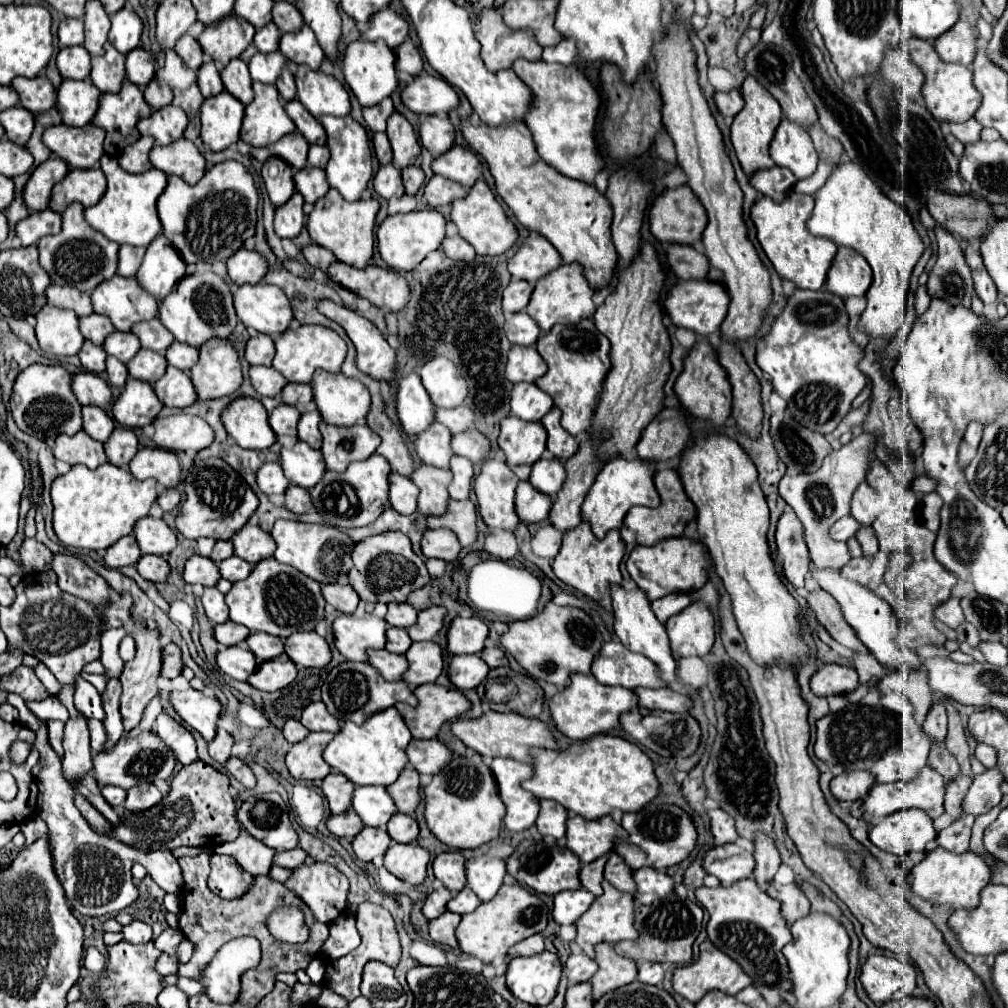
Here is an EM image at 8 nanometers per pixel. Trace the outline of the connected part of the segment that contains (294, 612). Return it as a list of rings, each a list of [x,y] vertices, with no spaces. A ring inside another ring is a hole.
[[[268,557],[254,565],[248,579],[232,585],[226,605],[230,609],[230,621],[246,625],[252,633],[262,631],[276,637],[290,637],[298,631],[314,631],[316,623],[324,619],[326,601],[318,581],[306,577],[292,565],[282,565],[274,557]]]

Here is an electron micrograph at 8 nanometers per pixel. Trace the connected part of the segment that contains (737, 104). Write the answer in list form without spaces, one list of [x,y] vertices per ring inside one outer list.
[[[734,89],[734,91],[730,91],[730,93],[714,93],[714,103],[716,103],[718,111],[720,111],[724,117],[726,117],[726,115],[734,117],[734,115],[744,107],[744,99],[742,99],[742,95],[740,95],[738,89]]]

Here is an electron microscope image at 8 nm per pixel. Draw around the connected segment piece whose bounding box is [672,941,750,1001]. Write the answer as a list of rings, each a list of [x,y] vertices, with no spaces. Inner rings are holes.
[[[704,941],[700,945],[700,959],[698,961],[674,969],[672,985],[674,985],[674,991],[680,993],[684,999],[688,999],[688,1001],[700,1001],[712,989],[718,989],[718,991],[722,991],[726,995],[736,995],[738,991],[742,991],[744,987],[750,985],[750,977],[726,953],[722,953],[720,949],[716,949],[710,941]]]

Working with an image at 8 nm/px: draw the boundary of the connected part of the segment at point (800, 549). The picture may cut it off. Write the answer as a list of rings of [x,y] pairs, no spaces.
[[[786,511],[776,529],[776,545],[782,557],[782,569],[786,579],[796,587],[804,587],[804,579],[808,575],[810,555],[804,541],[804,529],[794,511]]]

